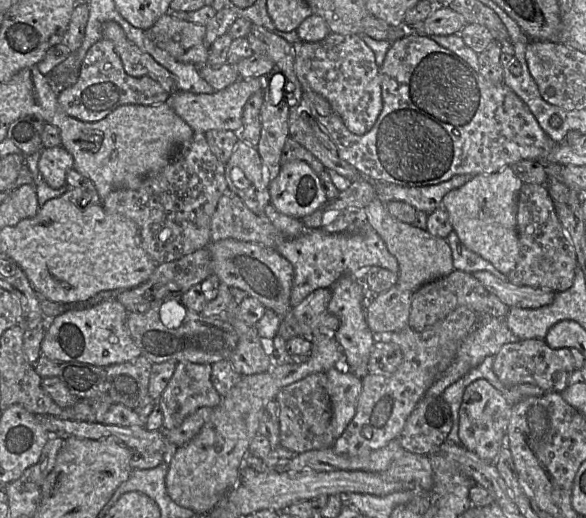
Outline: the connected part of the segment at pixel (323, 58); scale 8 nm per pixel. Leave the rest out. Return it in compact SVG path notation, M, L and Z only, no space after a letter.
M329 33L318 42L296 41L293 45L294 69L301 83L302 92L312 90L324 97L332 110L340 116L347 129L355 135L364 135L372 129L382 110L379 67L374 52L362 40L361 35Z

